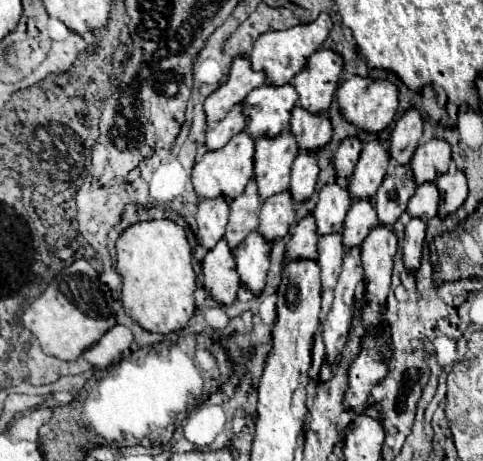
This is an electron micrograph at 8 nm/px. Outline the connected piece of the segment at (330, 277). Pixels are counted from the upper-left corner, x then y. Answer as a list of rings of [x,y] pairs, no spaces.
[[[342,231],[322,235],[318,241],[318,263],[322,267],[322,287],[334,287],[336,279],[342,269],[344,245],[342,245]]]

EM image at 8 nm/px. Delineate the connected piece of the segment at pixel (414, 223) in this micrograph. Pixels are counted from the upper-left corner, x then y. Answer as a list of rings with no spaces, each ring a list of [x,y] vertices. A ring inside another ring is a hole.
[[[412,217],[410,223],[406,225],[404,233],[404,263],[408,269],[416,269],[420,265],[420,255],[422,255],[422,245],[424,245],[424,229],[426,223],[420,217]]]

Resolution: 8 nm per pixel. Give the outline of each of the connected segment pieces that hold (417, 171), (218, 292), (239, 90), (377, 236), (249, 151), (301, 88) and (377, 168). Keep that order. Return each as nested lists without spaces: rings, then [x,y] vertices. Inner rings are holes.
[[[430,139],[424,145],[418,145],[414,157],[410,161],[412,173],[416,175],[416,183],[436,181],[444,171],[450,169],[452,147],[446,139]]]
[[[224,239],[210,249],[202,263],[204,287],[206,291],[222,305],[230,305],[236,299],[236,291],[240,285],[240,275],[236,271],[234,253]]]
[[[244,55],[234,57],[228,81],[220,85],[204,103],[208,123],[216,123],[224,119],[224,115],[232,109],[232,105],[242,103],[246,95],[252,89],[260,87],[260,83],[264,81],[266,81],[266,75],[262,71],[254,71],[250,67],[250,61]]]
[[[376,225],[362,243],[362,267],[364,281],[368,285],[368,305],[364,309],[364,323],[374,327],[380,323],[380,309],[386,303],[390,291],[392,259],[396,255],[398,239],[394,229]]]
[[[240,131],[224,147],[216,151],[206,151],[200,157],[200,161],[192,169],[192,183],[198,197],[212,199],[216,195],[226,195],[228,199],[234,199],[244,191],[252,175],[254,175],[254,137],[248,131]]]
[[[318,49],[310,55],[306,67],[292,79],[300,95],[300,107],[320,113],[334,99],[342,73],[342,57],[332,49]]]
[[[382,139],[368,141],[360,153],[358,165],[348,183],[352,197],[354,199],[362,199],[362,197],[372,199],[386,175],[388,163],[390,163],[388,141],[382,141]]]

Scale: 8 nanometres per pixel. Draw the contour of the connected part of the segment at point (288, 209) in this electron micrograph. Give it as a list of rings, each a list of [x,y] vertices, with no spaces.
[[[280,191],[262,203],[258,231],[260,235],[264,235],[266,241],[274,241],[284,237],[294,221],[296,211],[292,205],[292,195],[290,191]]]

